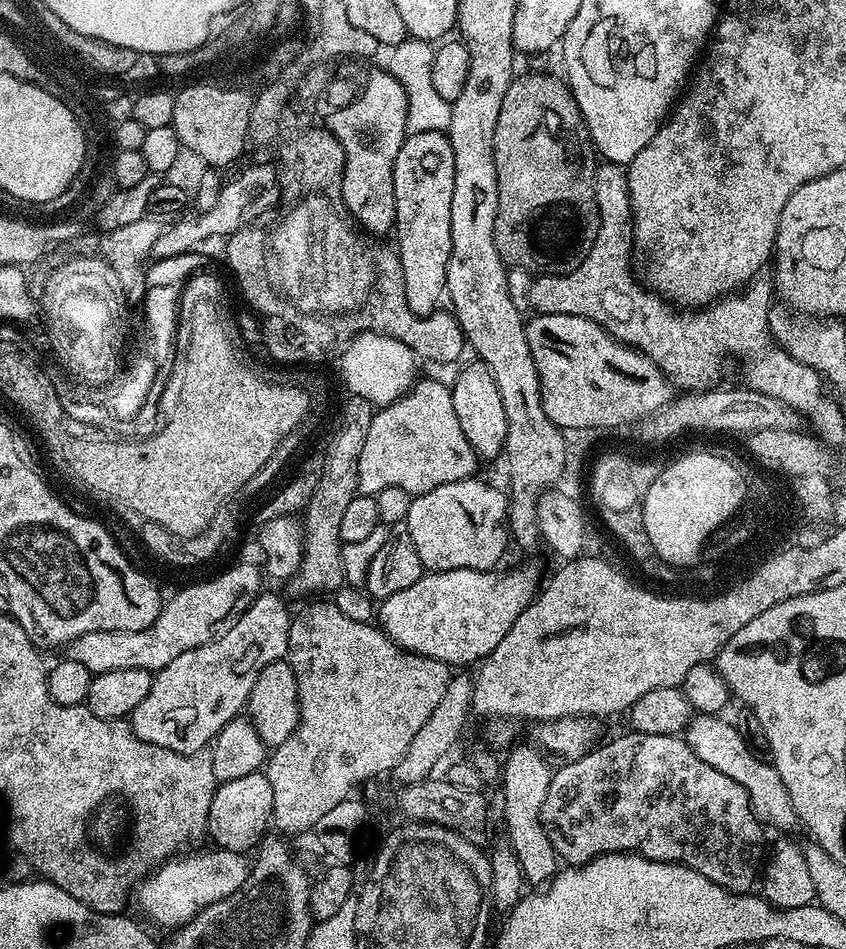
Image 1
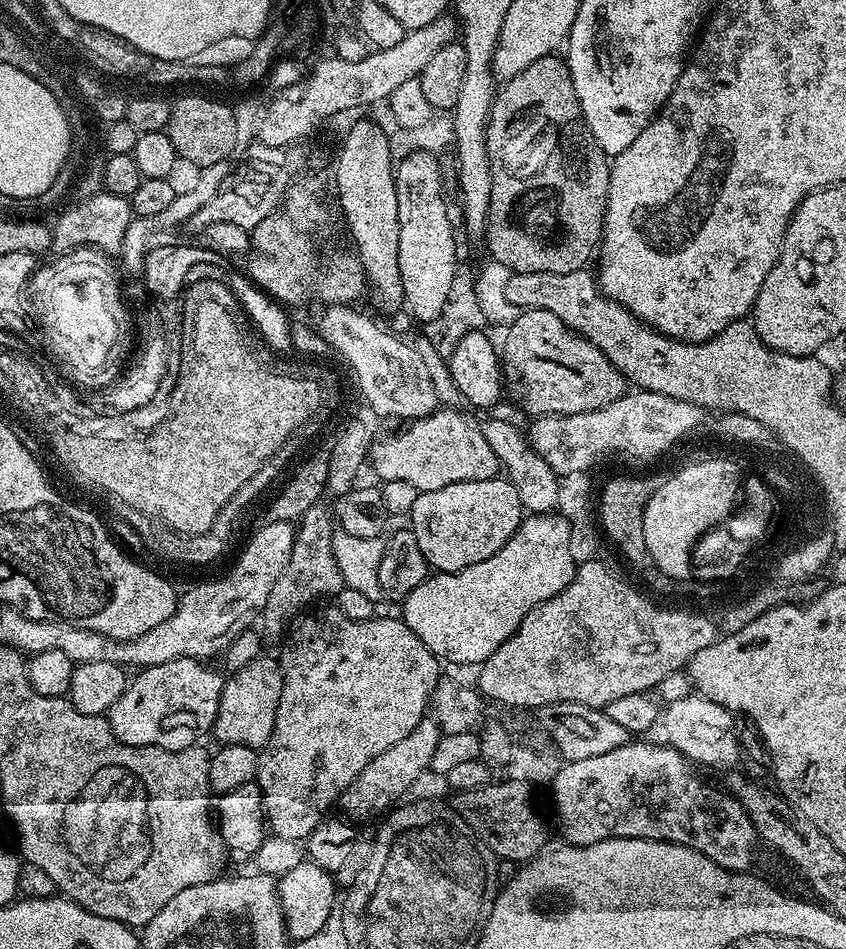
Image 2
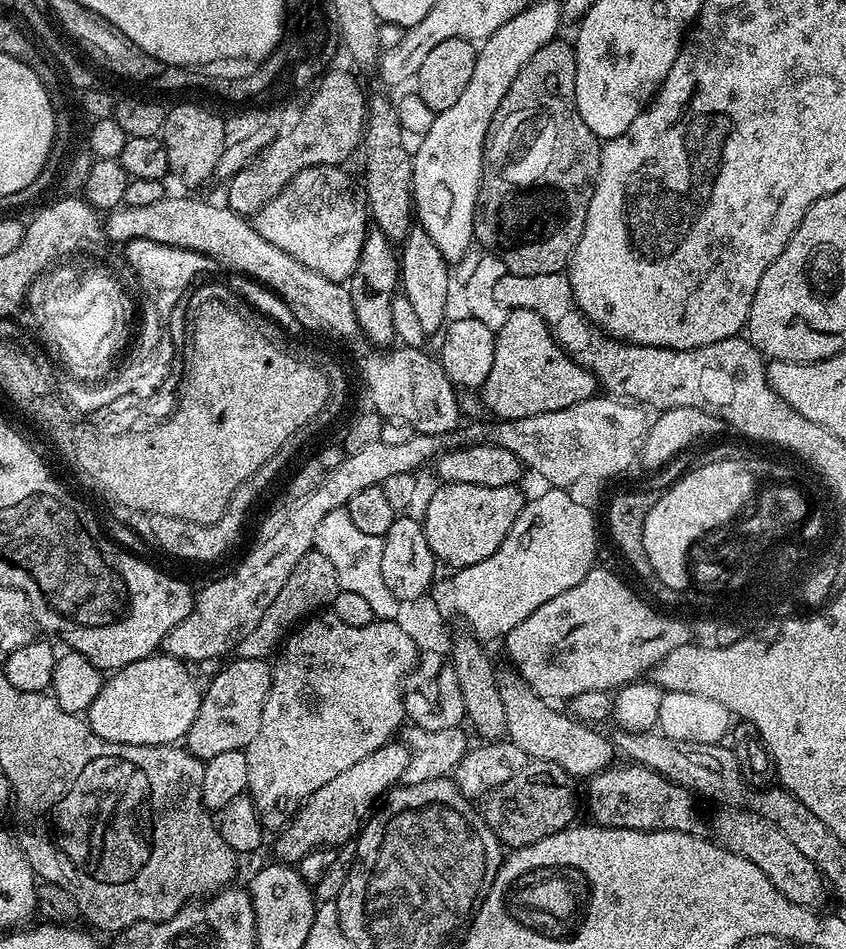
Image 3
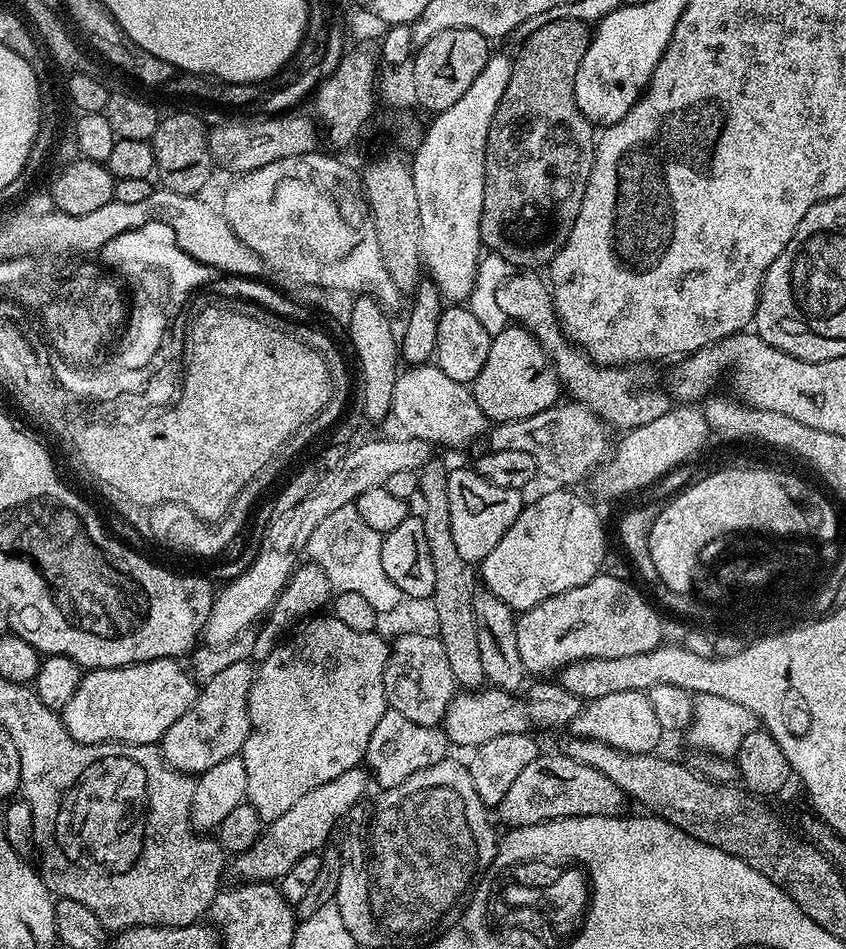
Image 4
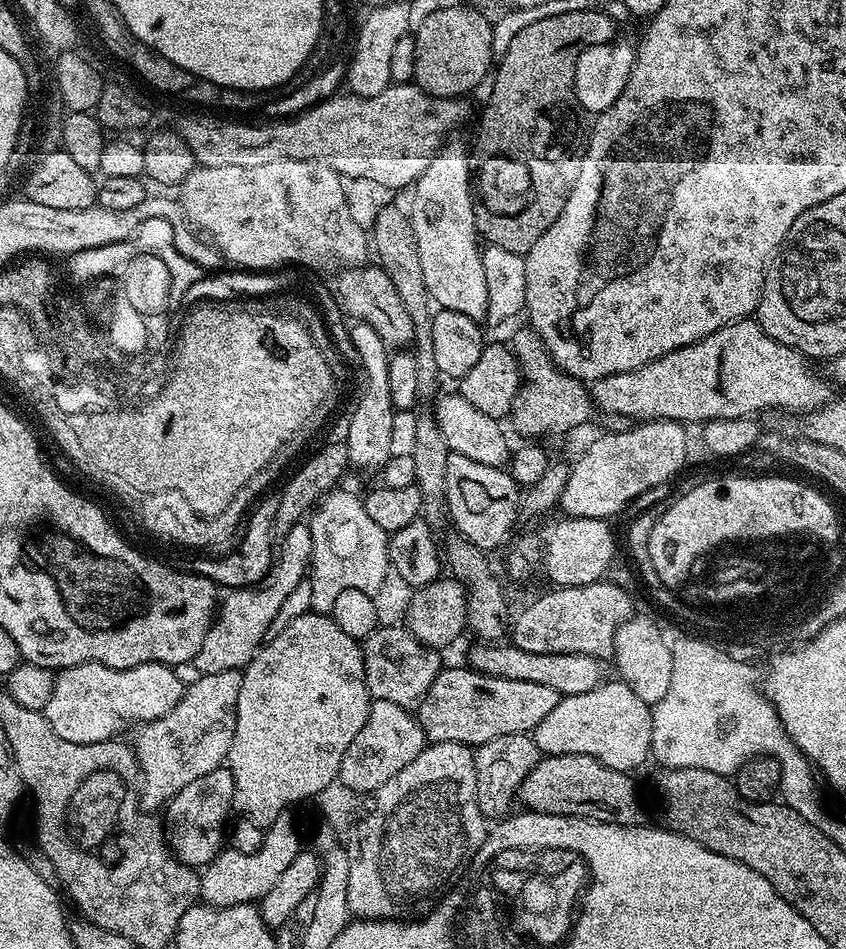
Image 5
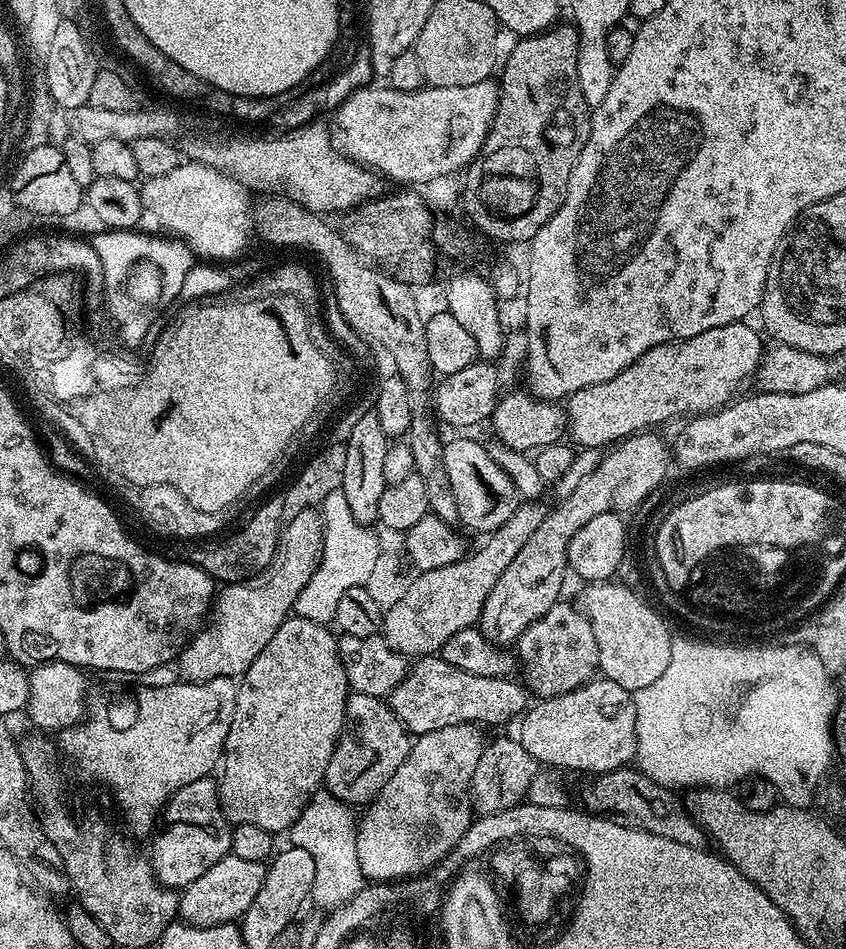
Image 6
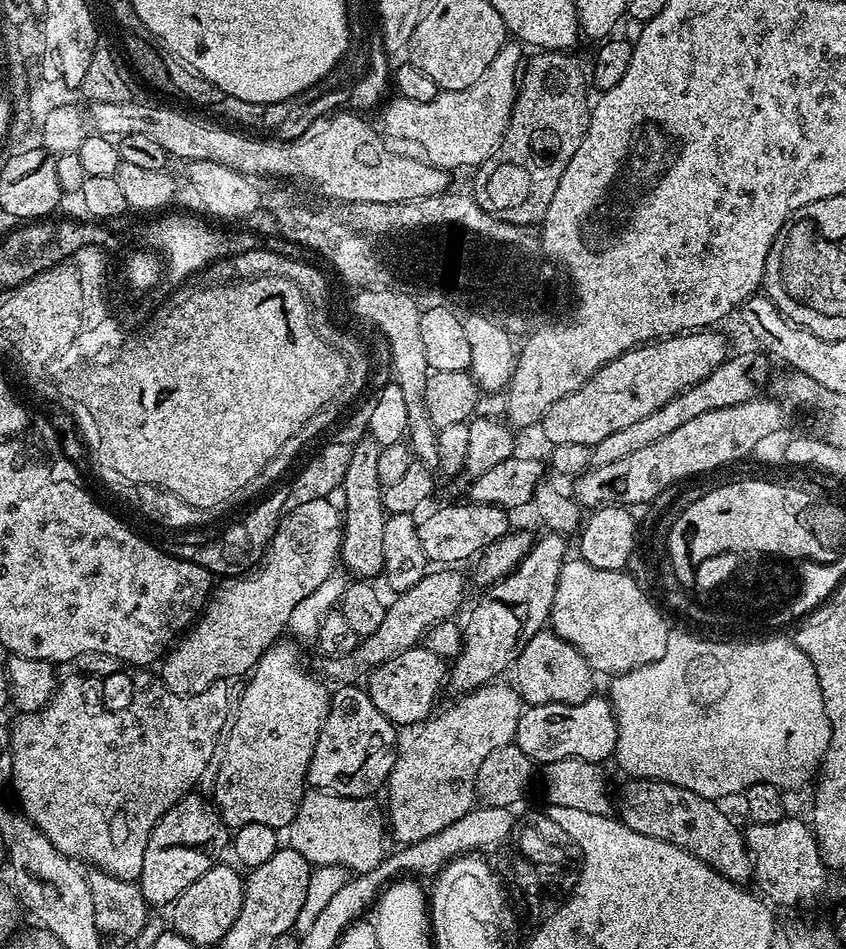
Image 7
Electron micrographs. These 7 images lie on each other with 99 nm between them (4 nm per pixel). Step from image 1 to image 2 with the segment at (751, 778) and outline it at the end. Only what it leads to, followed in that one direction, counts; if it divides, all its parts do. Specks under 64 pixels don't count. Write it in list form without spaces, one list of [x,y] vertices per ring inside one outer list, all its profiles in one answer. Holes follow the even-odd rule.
[[[699,694],[684,697],[678,702],[670,702],[662,712],[662,728],[668,747],[678,750],[695,765],[710,764],[714,768],[731,769],[742,760],[740,733],[737,717],[729,710],[710,702]],[[732,764],[732,765],[731,765]]]

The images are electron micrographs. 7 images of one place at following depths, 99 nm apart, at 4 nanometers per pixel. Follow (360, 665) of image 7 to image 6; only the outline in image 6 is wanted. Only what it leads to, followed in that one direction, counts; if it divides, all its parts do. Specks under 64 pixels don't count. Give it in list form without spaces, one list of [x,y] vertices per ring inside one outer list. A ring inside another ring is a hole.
[[[543,499],[524,500],[517,503],[514,514],[510,514],[510,518],[506,518],[506,522],[502,522],[502,526],[485,539],[488,541],[485,542],[484,548],[478,549],[477,552],[469,551],[461,560],[450,566],[438,566],[434,570],[419,573],[415,577],[417,580],[414,582],[412,580],[401,591],[397,602],[389,605],[383,613],[380,634],[386,644],[396,653],[409,658],[434,656],[450,638],[454,638],[454,634],[458,634],[458,630],[466,630],[479,625],[482,606],[486,598],[490,598],[490,590],[494,590],[494,582],[502,578],[502,570],[506,570],[506,566],[514,562],[518,550],[522,550],[524,543],[530,539],[530,534],[538,530],[542,518],[546,518],[546,514],[550,511],[549,505],[544,505],[544,503]]]

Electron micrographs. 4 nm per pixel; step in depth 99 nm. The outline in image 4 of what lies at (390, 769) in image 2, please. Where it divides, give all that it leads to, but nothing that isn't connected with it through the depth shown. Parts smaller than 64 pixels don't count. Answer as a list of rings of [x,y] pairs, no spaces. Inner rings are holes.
[[[357,766],[346,770],[346,774],[338,774],[338,778],[330,778],[330,782],[322,782],[322,786],[314,786],[314,790],[306,790],[302,798],[297,798],[282,814],[282,818],[271,821],[261,831],[260,840],[250,846],[250,850],[239,853],[236,860],[231,861],[230,872],[240,882],[267,880],[278,882],[294,866],[294,862],[302,862],[302,858],[319,853],[324,843],[332,836],[332,827],[355,806],[356,800],[364,796],[370,785],[370,776],[363,767]]]

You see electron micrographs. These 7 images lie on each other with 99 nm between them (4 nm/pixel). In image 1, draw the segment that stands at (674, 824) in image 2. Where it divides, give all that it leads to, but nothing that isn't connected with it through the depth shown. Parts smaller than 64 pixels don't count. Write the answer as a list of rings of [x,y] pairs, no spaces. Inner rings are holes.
[[[625,732],[625,736],[609,744],[601,743],[587,756],[561,763],[560,769],[553,771],[546,802],[542,802],[540,821],[557,857],[565,865],[579,866],[611,852],[630,852],[667,864],[685,864],[726,892],[751,893],[752,883],[755,880],[757,883],[762,868],[760,843],[765,829],[752,813],[746,790],[734,778],[726,778],[714,766],[706,766],[690,750],[687,739]]]

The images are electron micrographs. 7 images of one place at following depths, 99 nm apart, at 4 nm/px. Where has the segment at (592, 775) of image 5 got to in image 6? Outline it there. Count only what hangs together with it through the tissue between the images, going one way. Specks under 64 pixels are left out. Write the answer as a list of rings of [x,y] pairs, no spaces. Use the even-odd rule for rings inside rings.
[[[632,766],[616,768],[612,772],[602,772],[591,777],[592,780],[584,788],[584,793],[581,794],[579,803],[583,805],[587,811],[602,816],[611,818],[616,823],[626,826],[627,828],[637,828],[643,832],[653,832],[662,838],[670,838],[670,842],[682,842],[682,846],[690,846],[691,848],[704,848],[706,842],[706,833],[701,828],[700,823],[688,813],[685,801],[680,800],[675,791],[670,788],[664,788],[658,782],[654,782],[649,776],[637,770]]]

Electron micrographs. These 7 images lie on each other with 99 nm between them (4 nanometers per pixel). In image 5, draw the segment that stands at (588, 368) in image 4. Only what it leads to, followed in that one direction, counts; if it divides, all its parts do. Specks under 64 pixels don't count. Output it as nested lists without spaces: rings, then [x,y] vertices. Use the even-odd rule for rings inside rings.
[[[528,326],[523,327],[510,339],[510,347],[523,380],[510,413],[510,421],[516,427],[517,434],[524,436],[520,438],[540,438],[536,436],[558,436],[571,428],[582,427],[594,413],[591,391],[585,381],[576,380],[553,362],[536,331]]]

